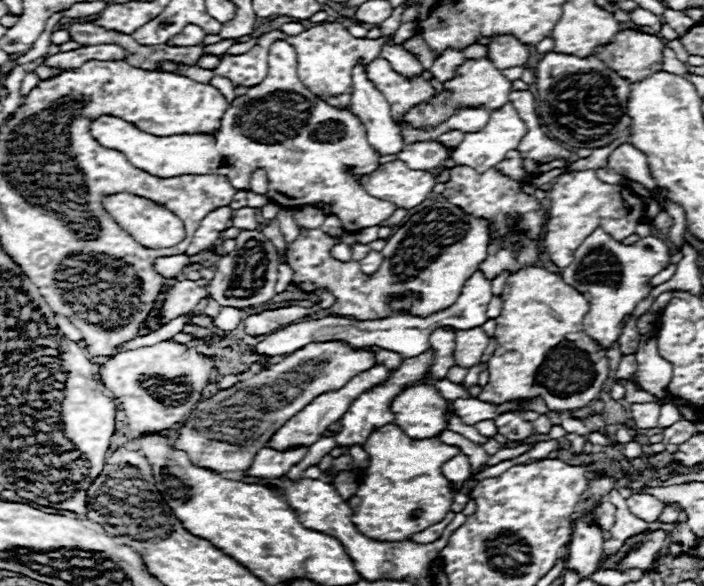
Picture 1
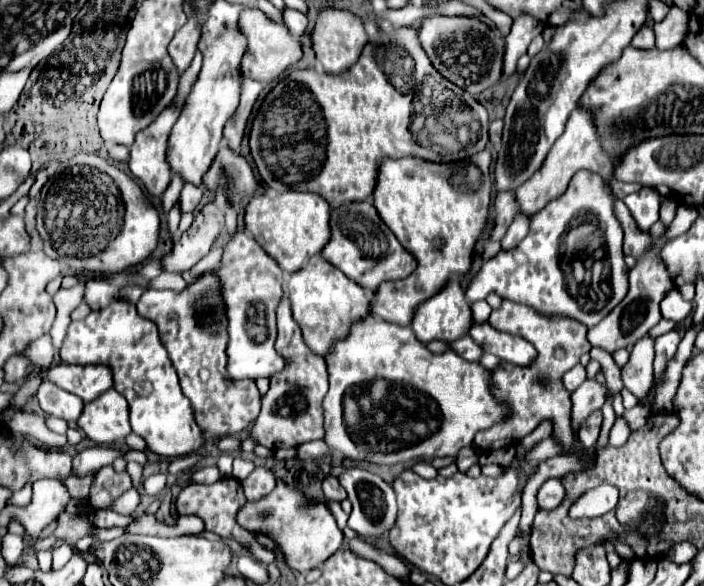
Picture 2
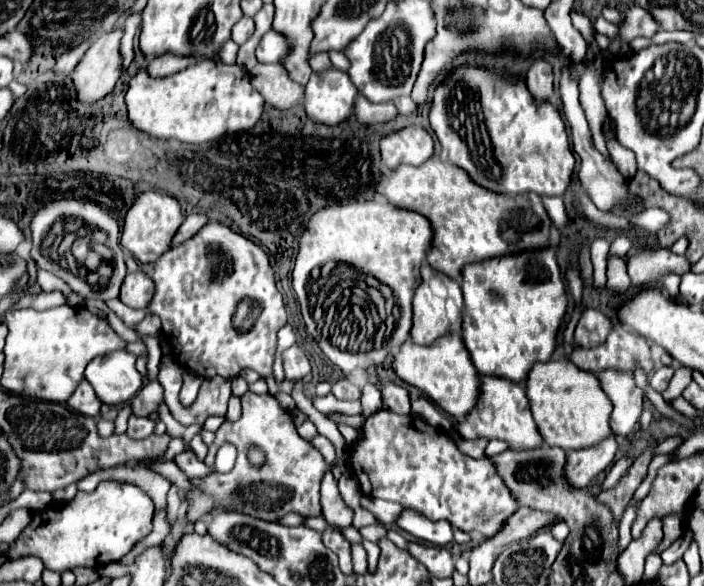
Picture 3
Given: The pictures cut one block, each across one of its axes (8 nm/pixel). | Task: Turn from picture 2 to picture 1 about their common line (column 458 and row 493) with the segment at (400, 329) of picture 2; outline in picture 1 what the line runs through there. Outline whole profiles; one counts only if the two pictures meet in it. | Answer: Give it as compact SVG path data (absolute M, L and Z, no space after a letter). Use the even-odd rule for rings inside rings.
M386 424L378 428L374 434L370 434L364 450L370 454L370 468L366 470L366 478L360 478L356 496L348 500L354 512L352 522L364 536L386 542L402 542L408 540L412 534L418 534L428 526L444 520L446 512L450 512L452 506L452 488L440 468L444 462L448 462L458 454L456 446L442 444L438 438L412 440L396 424Z

